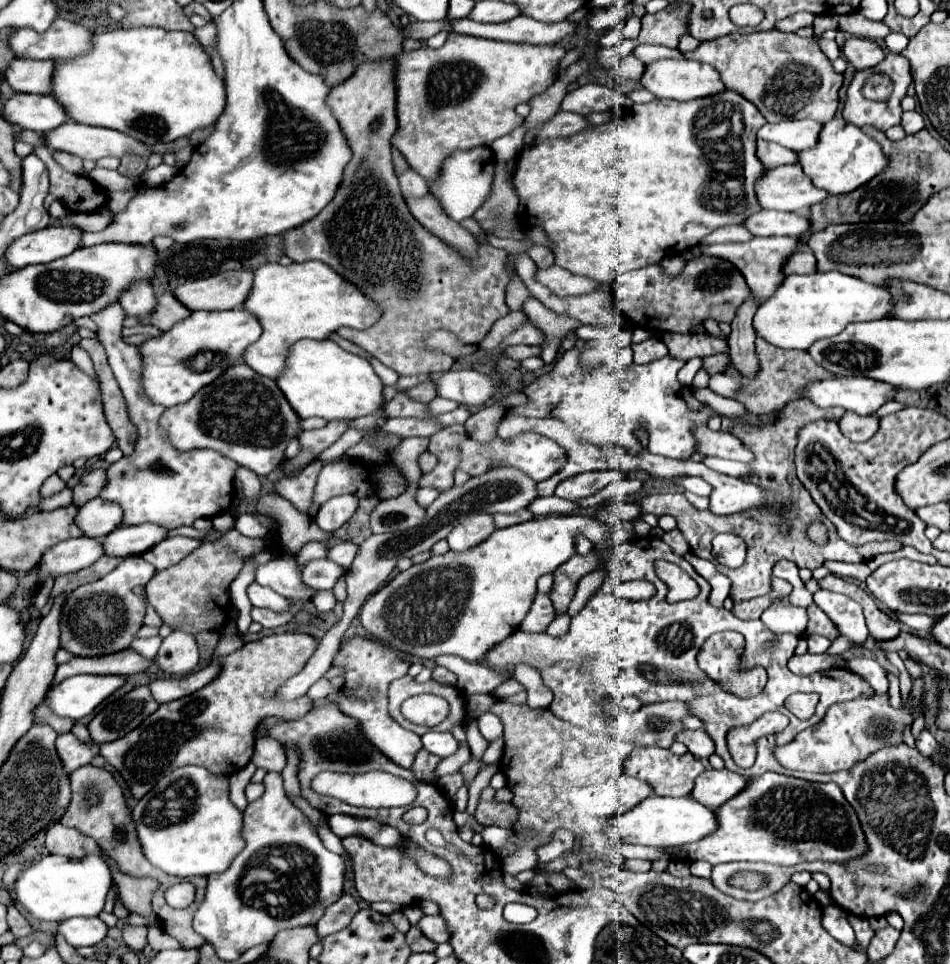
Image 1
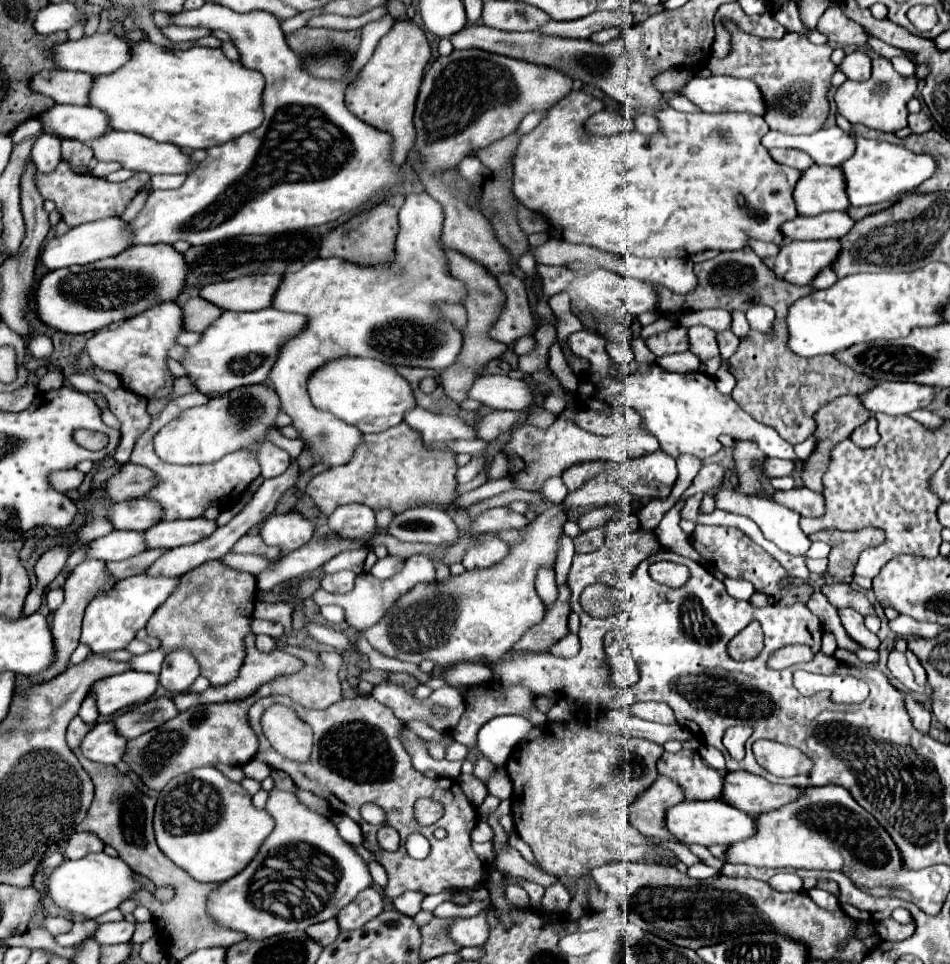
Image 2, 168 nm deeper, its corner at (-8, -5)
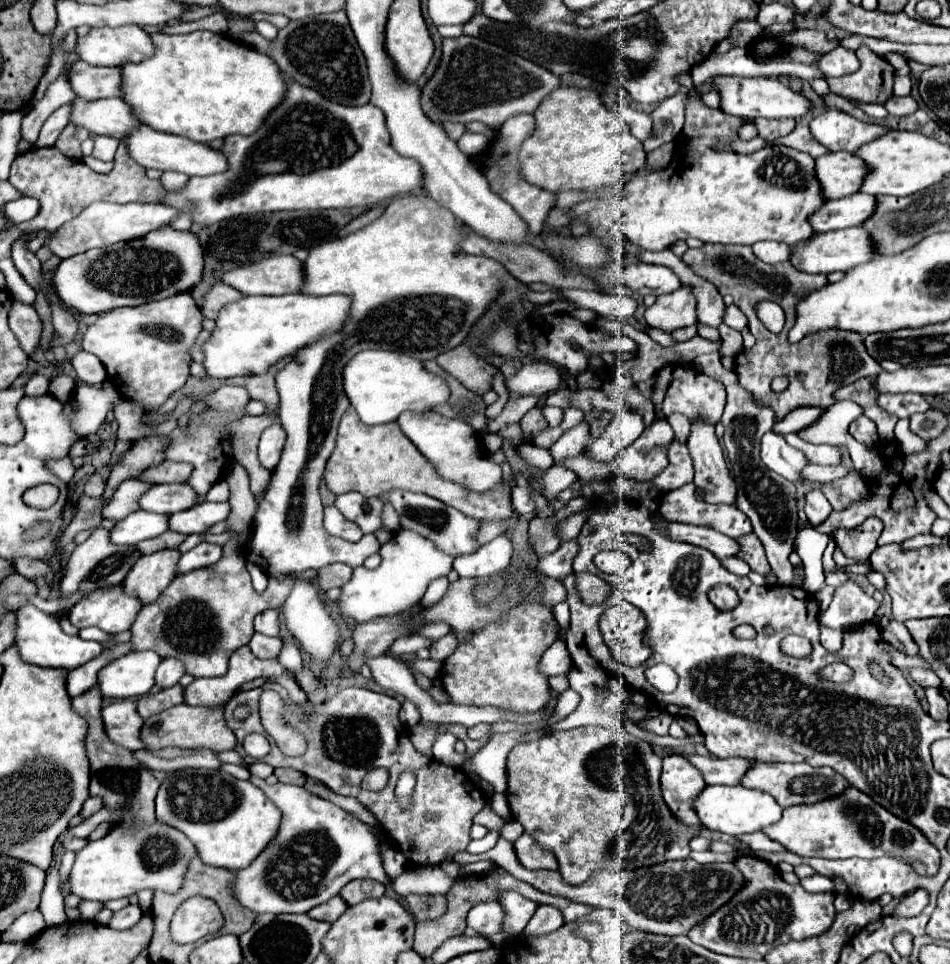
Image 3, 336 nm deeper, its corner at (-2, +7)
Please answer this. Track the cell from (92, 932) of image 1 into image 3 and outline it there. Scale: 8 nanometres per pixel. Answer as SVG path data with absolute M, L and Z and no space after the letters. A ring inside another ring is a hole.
M126 906L120 912L114 912L108 926L114 930L126 930L126 928L132 928L140 918L142 918L140 906Z

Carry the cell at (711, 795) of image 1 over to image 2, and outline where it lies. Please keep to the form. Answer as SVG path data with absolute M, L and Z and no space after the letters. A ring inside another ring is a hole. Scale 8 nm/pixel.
M728 772L724 784L722 800L744 808L744 812L762 814L778 810L784 804L790 804L802 796L802 790L796 786L782 786L764 780L762 776L750 772Z

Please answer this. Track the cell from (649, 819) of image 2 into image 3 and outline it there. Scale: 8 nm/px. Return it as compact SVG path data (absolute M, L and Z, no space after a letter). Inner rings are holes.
M672 754L666 756L662 762L662 776L660 776L660 788L662 788L662 800L682 820L686 826L698 826L698 818L694 810L690 808L692 798L704 788L702 774L688 764L688 760L682 760L682 756Z

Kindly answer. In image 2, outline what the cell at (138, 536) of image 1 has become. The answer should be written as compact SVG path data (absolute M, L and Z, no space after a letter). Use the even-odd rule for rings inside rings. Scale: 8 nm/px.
M196 518L178 522L158 522L146 530L148 548L178 548L184 544L200 542L218 528L216 520Z

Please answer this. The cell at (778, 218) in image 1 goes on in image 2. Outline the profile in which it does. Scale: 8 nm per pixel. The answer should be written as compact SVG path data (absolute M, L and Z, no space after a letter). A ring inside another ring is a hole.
M846 210L842 212L824 212L812 218L796 218L784 224L782 232L790 240L828 240L846 236L856 222Z

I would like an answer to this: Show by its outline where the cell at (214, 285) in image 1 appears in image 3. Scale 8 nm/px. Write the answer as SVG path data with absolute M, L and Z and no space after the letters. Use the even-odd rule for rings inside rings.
M270 256L258 264L248 264L246 268L224 272L222 282L246 296L278 296L298 292L302 286L302 262L294 256Z

